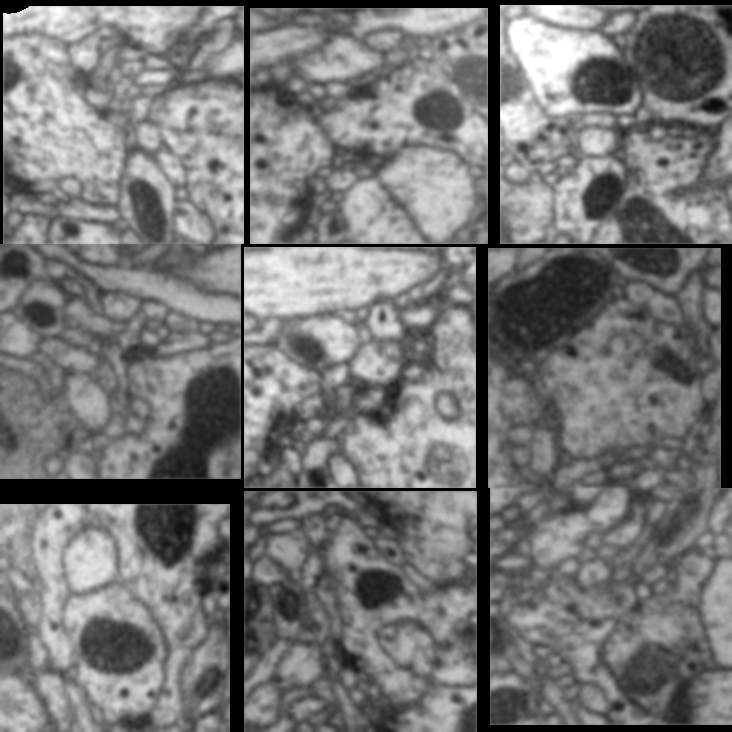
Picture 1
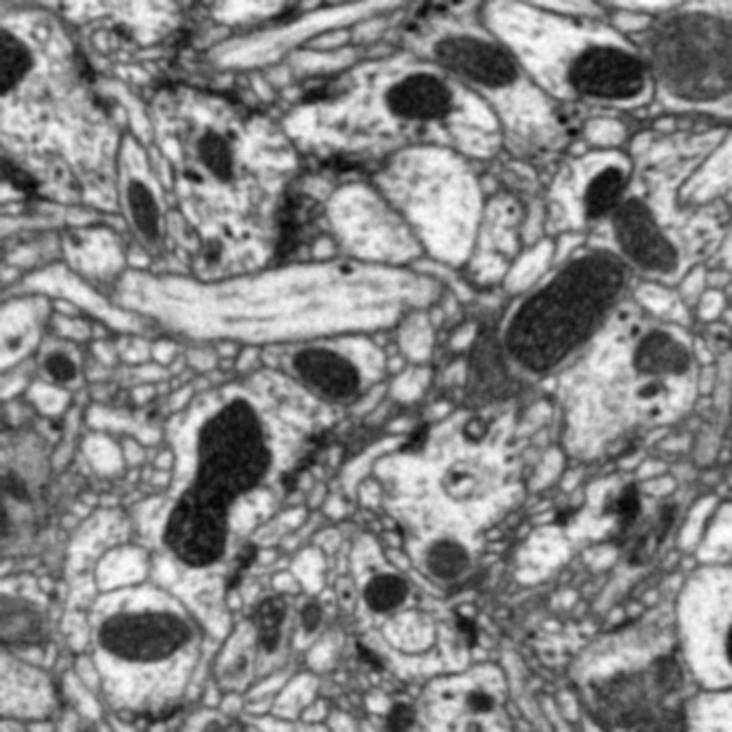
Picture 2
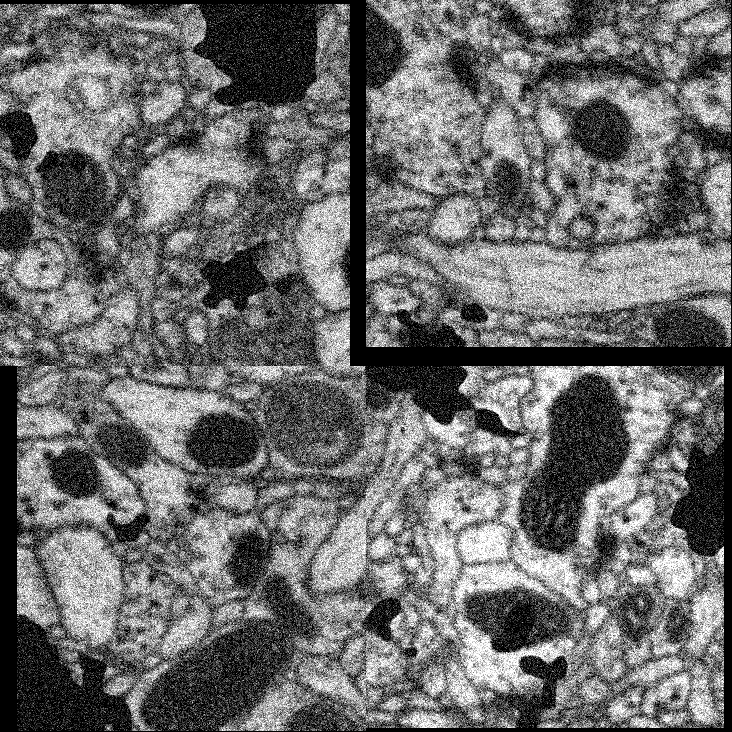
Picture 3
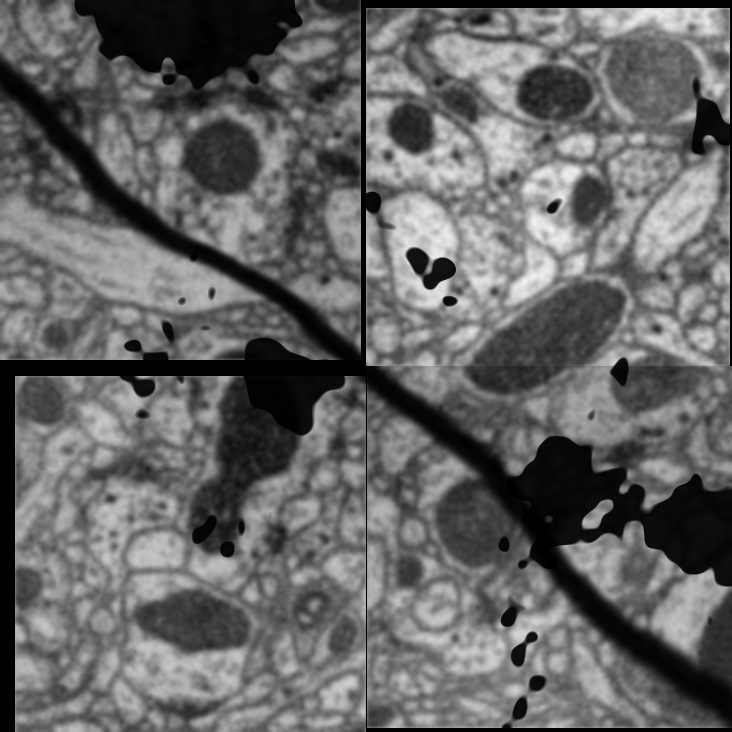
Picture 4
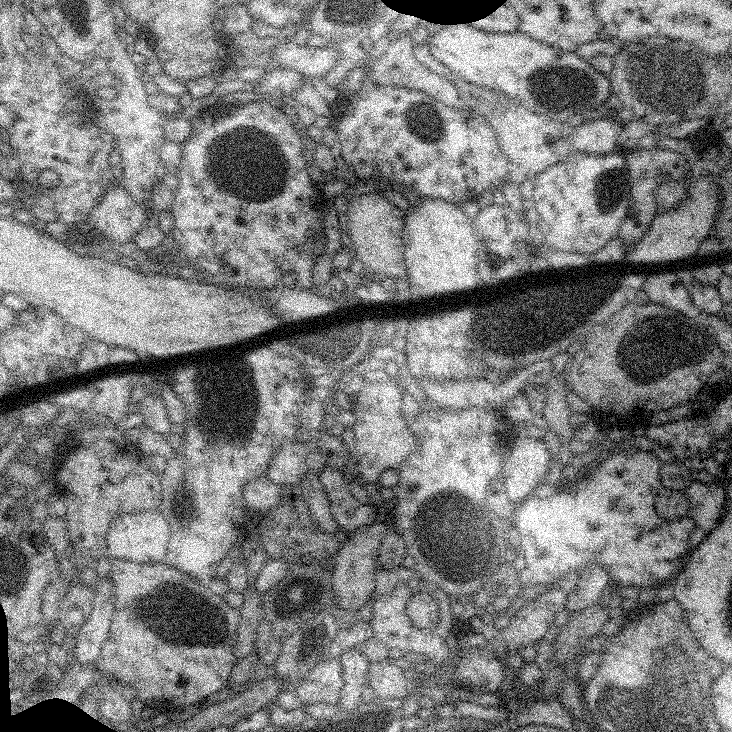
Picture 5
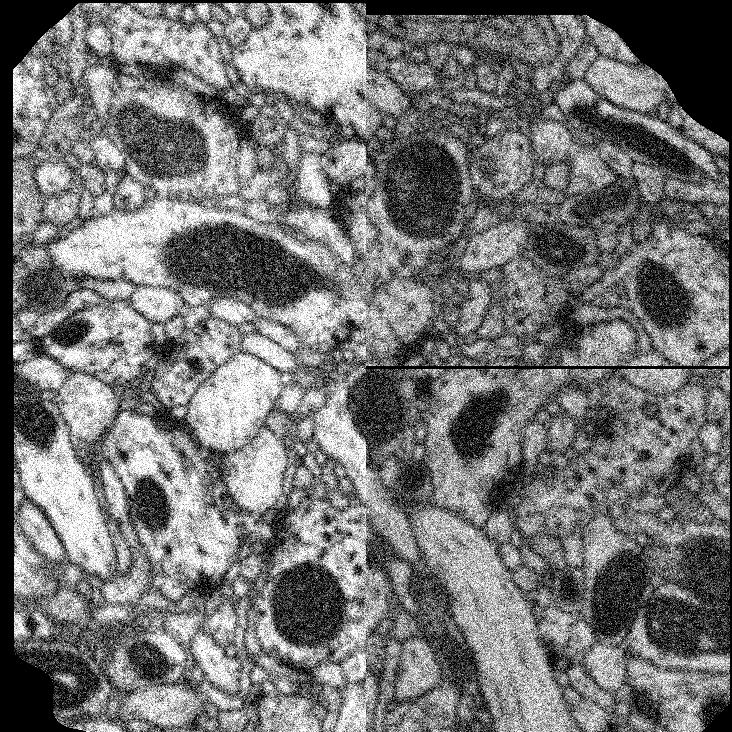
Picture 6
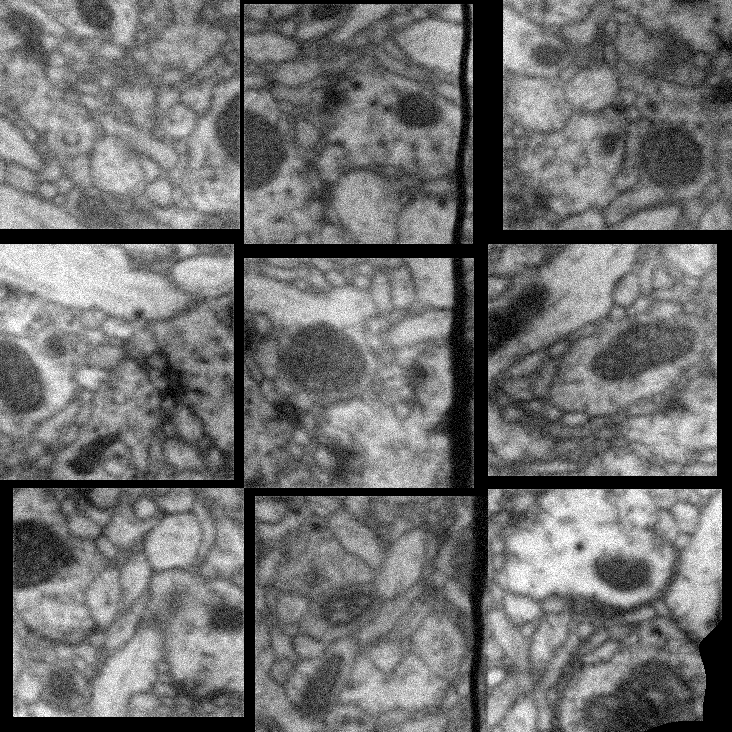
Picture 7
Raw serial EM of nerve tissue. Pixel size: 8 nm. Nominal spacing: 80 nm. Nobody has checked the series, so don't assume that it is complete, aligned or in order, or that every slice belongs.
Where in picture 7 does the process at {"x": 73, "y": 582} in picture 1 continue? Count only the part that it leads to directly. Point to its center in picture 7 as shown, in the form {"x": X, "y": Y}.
{"x": 175, "y": 544}

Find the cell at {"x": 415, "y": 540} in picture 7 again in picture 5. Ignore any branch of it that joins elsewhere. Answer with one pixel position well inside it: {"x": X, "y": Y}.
{"x": 354, "y": 576}

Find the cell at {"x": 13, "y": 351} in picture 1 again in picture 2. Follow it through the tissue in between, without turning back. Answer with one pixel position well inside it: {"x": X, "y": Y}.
{"x": 52, "y": 402}

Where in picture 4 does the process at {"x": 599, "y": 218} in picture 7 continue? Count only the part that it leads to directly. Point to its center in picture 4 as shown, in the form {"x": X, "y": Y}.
{"x": 541, "y": 271}

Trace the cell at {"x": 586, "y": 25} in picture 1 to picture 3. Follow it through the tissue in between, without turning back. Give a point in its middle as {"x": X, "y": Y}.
{"x": 161, "y": 370}

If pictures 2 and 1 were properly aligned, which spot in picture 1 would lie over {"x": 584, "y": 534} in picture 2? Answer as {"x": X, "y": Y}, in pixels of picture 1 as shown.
{"x": 601, "y": 522}

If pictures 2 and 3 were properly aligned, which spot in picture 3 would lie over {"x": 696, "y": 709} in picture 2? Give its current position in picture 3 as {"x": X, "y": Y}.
{"x": 313, "y": 331}

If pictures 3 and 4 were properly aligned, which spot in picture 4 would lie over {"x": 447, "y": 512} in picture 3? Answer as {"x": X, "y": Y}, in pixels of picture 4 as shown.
{"x": 110, "y": 520}

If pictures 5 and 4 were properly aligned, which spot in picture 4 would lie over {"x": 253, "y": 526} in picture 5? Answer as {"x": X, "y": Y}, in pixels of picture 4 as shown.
{"x": 284, "y": 537}

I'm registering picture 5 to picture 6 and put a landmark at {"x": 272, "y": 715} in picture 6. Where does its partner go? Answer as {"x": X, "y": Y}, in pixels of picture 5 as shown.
{"x": 204, "y": 58}

